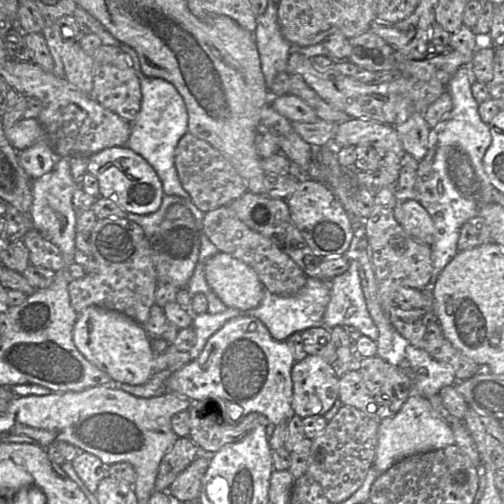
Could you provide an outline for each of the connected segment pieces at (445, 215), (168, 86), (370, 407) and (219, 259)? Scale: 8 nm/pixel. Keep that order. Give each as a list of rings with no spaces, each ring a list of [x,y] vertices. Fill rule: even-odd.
[[[461,66],[449,80],[446,91],[452,98],[452,109],[444,120],[439,122],[433,129],[433,141],[436,145],[436,154],[430,172],[423,179],[415,177],[412,189],[395,190],[396,199],[401,204],[404,200],[414,199],[418,201],[429,213],[434,224],[434,238],[431,244],[432,276],[425,289],[430,289],[433,295],[434,285],[442,270],[457,254],[457,242],[462,225],[470,218],[479,215],[480,210],[487,204],[492,203],[495,188],[490,183],[484,168],[483,157],[491,144],[491,134],[488,124],[484,123],[478,112],[478,102],[471,90],[473,78],[470,66]]]
[[[122,43],[120,48],[132,58],[142,91],[141,109],[132,123],[126,147],[139,154],[152,166],[161,180],[164,195],[179,196],[191,201],[189,194],[181,186],[175,168],[176,146],[180,138],[188,132],[188,113],[184,100],[170,82],[144,75],[138,54],[132,47]]]
[[[349,370],[339,377],[339,400],[342,405],[353,406],[371,419],[378,419],[375,398],[369,393],[361,374]]]
[[[223,252],[206,260],[205,279],[227,308],[249,310],[257,307],[265,293],[252,268]]]

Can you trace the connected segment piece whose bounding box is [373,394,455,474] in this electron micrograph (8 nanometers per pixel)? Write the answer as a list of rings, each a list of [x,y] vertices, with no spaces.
[[[411,394],[396,415],[379,421],[373,464],[379,474],[382,474],[404,457],[442,449],[453,444],[455,437],[451,426],[433,408],[431,401],[424,396]]]

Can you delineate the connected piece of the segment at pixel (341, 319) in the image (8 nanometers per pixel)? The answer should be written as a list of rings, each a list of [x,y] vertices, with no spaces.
[[[347,256],[350,259],[348,270],[329,281],[330,301],[323,316],[323,325],[319,327],[331,330],[336,326],[353,326],[377,343],[379,331],[366,307],[358,262]]]

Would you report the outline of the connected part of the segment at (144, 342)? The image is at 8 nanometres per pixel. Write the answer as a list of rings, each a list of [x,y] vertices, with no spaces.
[[[97,305],[86,307],[77,314],[72,338],[78,351],[113,381],[141,385],[154,373],[150,337],[142,325],[120,312]]]

